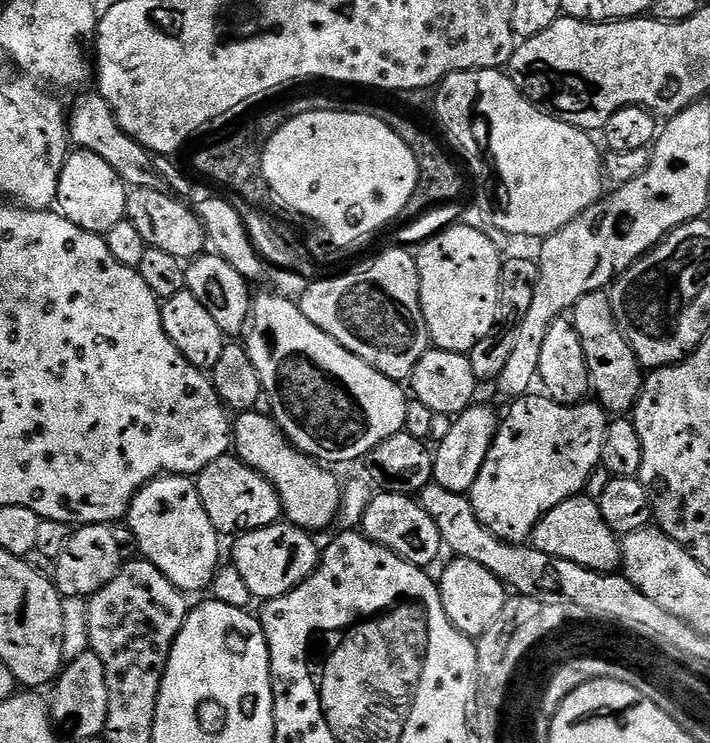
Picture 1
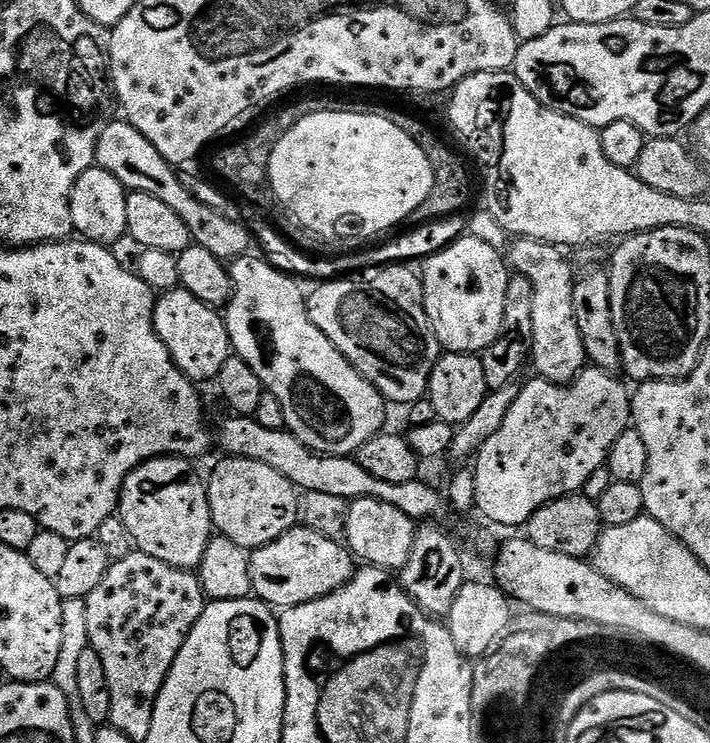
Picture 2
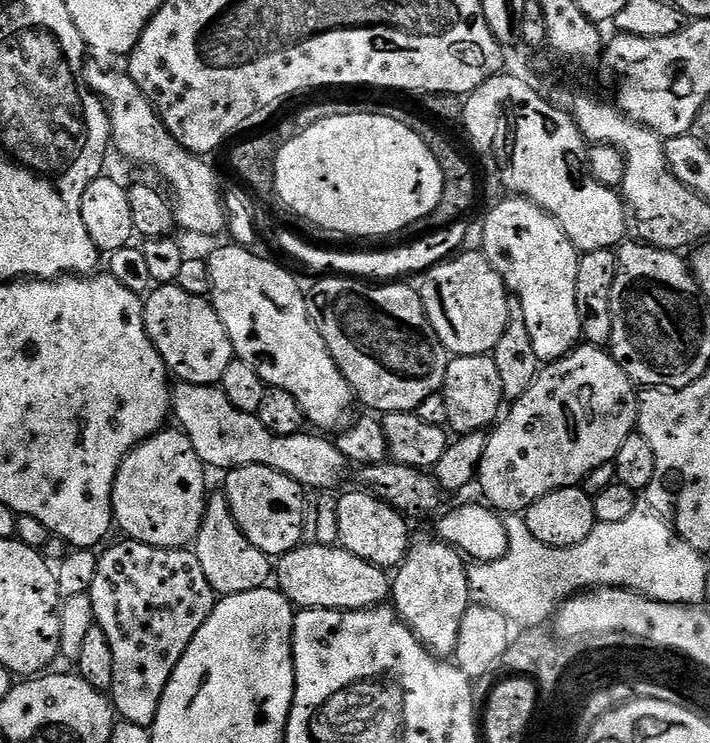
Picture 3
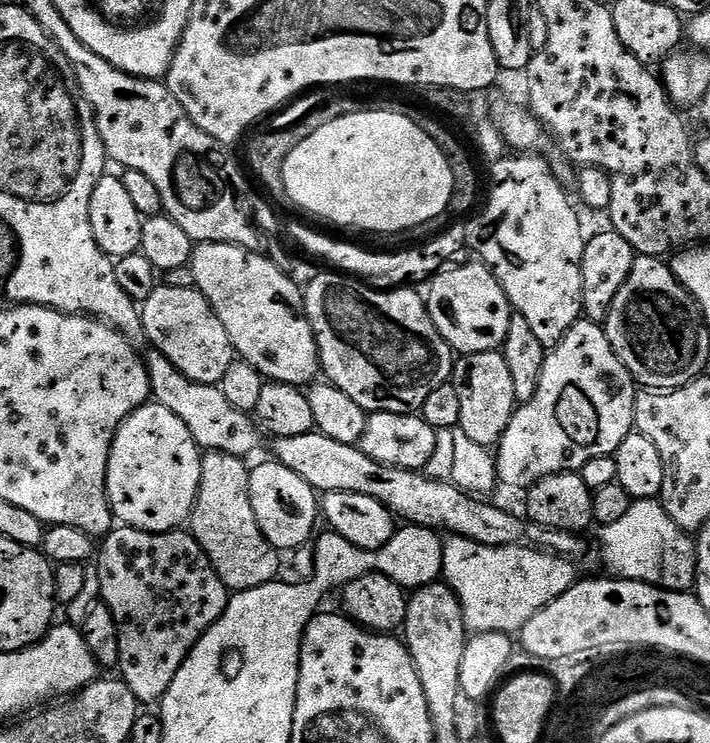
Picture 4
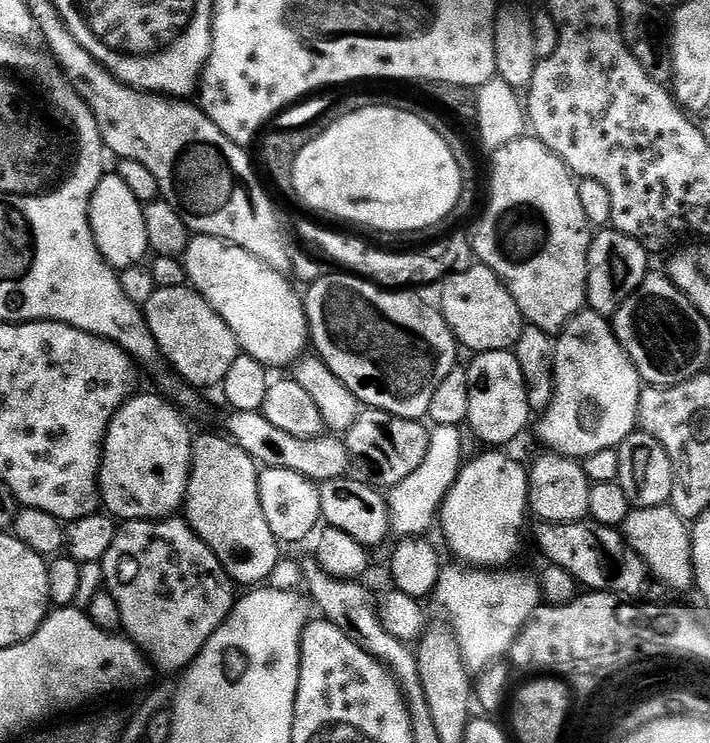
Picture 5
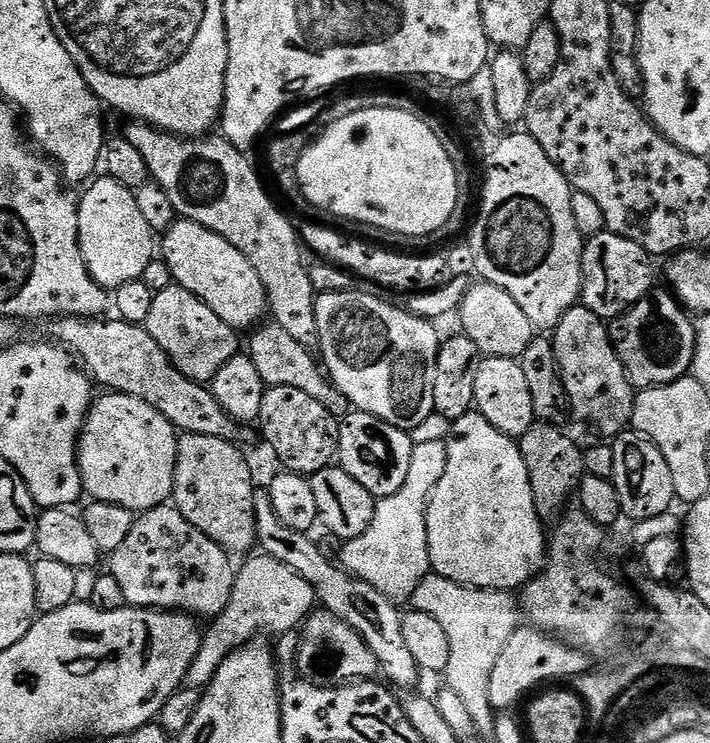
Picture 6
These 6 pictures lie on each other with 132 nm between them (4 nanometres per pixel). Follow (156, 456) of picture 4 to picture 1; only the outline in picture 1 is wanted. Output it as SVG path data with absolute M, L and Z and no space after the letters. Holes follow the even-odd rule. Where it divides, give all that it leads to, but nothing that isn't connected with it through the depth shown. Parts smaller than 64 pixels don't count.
M157 476L133 498L132 505L128 507L126 524L132 527L132 536L140 547L139 555L158 566L158 570L174 582L177 590L193 594L207 593L211 589L216 569L222 564L222 537L202 506L193 477Z

